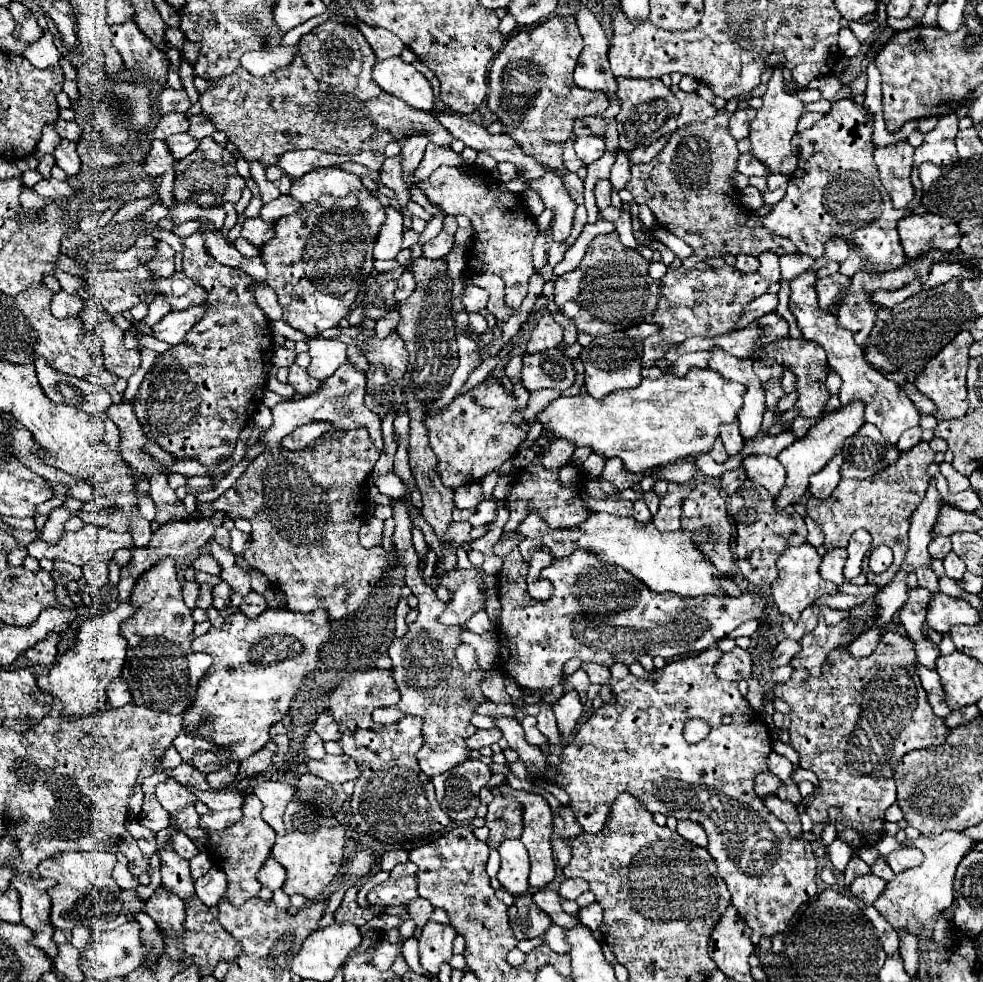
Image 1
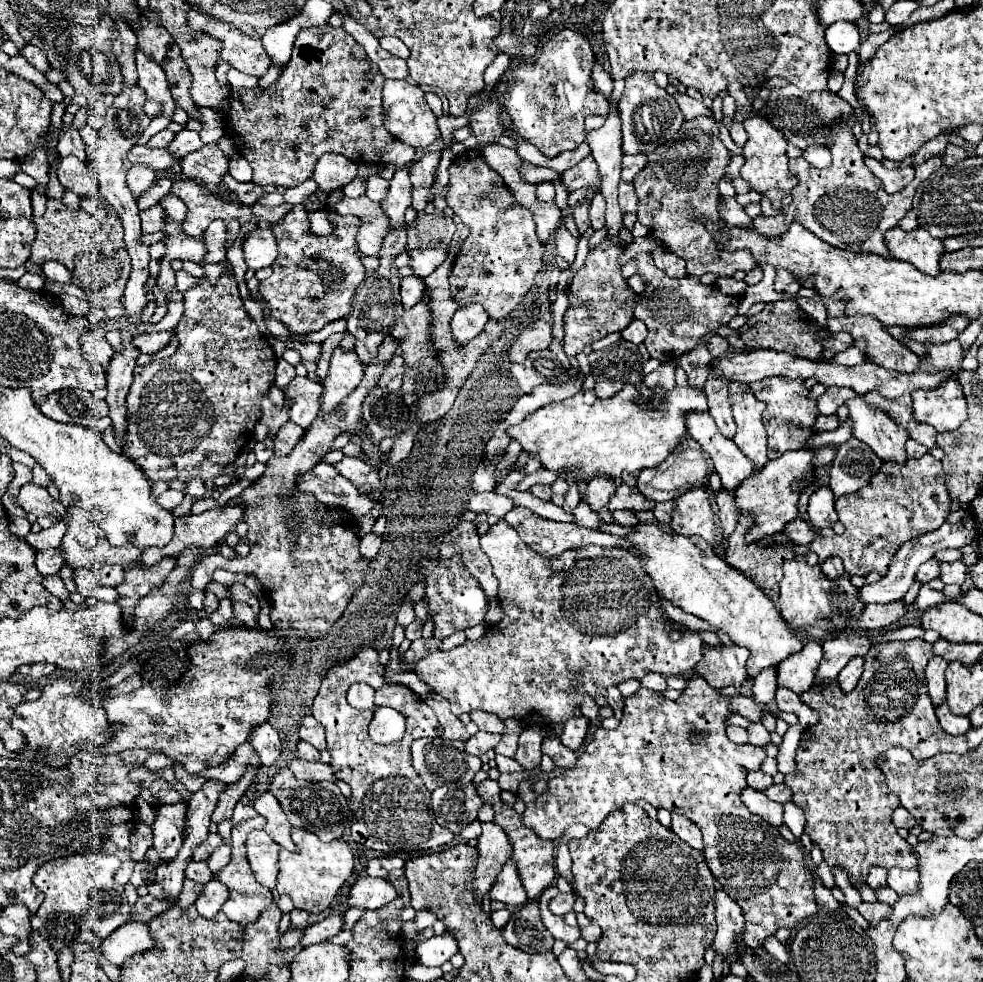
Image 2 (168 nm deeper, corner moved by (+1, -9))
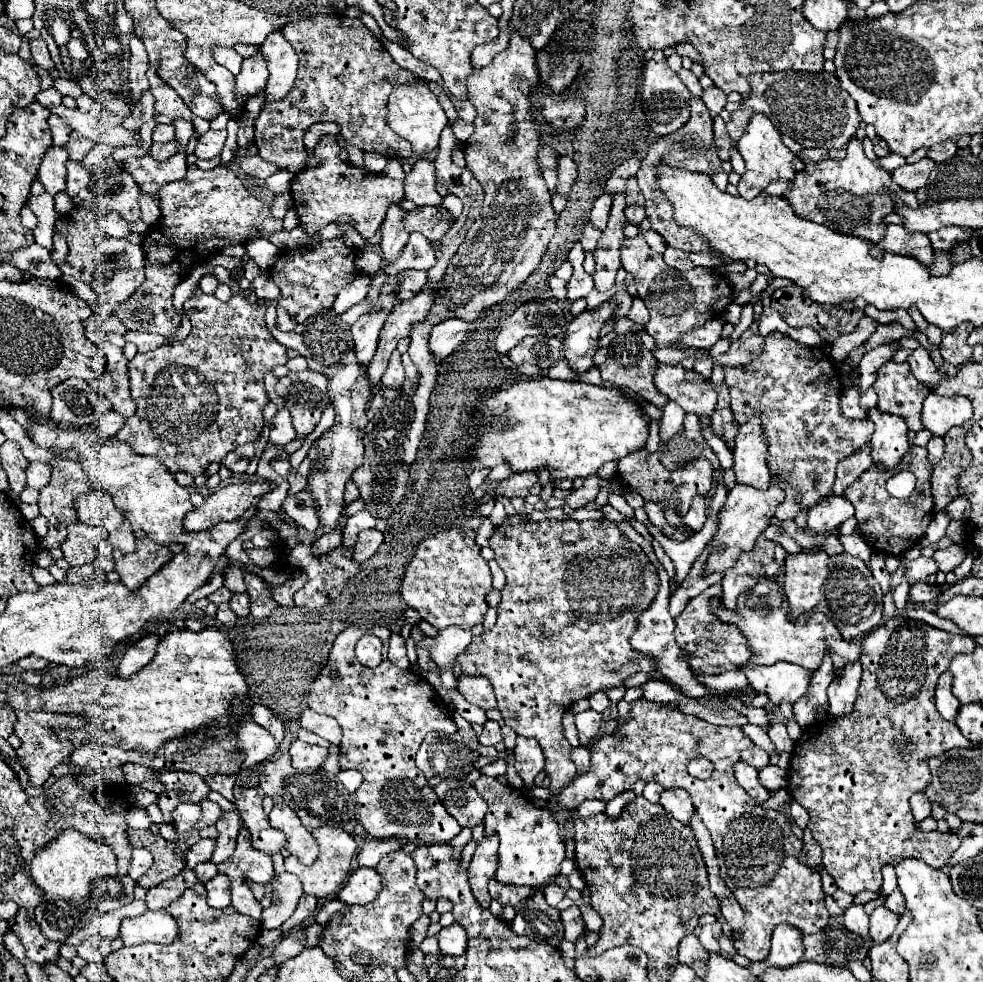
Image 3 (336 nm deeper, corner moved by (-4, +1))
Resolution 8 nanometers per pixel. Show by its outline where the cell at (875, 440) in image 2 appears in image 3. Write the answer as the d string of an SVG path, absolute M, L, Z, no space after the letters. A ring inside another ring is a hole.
M877 407L869 409L869 419L875 423L871 437L873 461L887 469L893 469L901 463L901 457L909 449L909 429L903 417L883 413Z

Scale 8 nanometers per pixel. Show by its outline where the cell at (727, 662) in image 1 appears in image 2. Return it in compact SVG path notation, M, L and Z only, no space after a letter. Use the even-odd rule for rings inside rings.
M704 645L702 659L694 667L694 671L698 675L702 675L702 679L706 679L708 685L714 689L722 689L728 685L742 687L742 683L748 677L748 673L746 673L748 657L750 657L750 651L746 651L746 647Z

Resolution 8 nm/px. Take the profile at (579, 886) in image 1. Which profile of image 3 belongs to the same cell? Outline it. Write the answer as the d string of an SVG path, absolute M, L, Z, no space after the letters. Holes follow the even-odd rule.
M555 883L545 885L545 887L543 887L543 893L545 893L547 903L549 903L549 905L553 905L553 907L557 907L557 903L565 897L565 889L563 889L563 887L559 887L559 885L555 885Z

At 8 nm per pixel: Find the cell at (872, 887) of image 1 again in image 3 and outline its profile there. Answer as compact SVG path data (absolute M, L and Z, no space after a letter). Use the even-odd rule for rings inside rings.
M879 905L875 907L875 911L871 913L871 937L875 939L875 943L879 941L885 941L897 927L897 921L899 921L899 915L891 913L885 905Z

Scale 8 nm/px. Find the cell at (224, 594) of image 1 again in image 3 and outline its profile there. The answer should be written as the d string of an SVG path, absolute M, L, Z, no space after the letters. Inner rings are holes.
M221 603L219 609L217 609L217 619L227 625L227 627L233 627L237 623L237 615L231 611L231 607L227 603Z

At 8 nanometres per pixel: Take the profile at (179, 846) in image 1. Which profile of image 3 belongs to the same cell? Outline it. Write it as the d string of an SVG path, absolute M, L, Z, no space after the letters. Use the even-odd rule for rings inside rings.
M205 861L205 863L199 863L193 871L199 877L199 881L205 883L205 881L209 881L209 879L213 879L217 875L217 865L213 861Z

